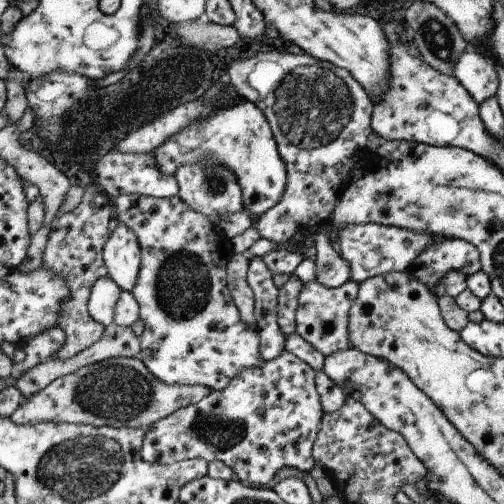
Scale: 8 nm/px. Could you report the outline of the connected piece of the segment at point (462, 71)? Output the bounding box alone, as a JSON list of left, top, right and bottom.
[452,48,498,104]

